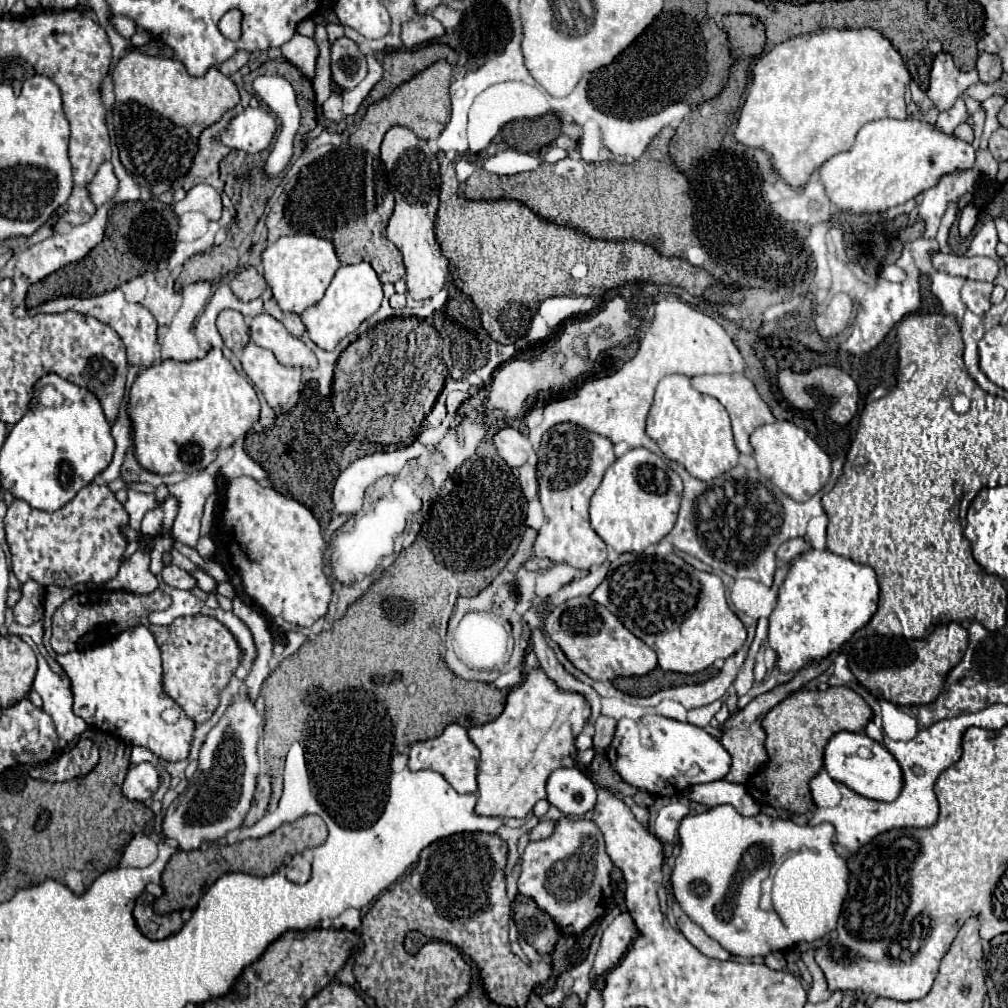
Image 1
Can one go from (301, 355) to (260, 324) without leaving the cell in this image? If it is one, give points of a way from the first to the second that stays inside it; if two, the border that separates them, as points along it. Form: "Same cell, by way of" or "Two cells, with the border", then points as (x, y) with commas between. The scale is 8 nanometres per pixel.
Same cell, by way of (289, 347)

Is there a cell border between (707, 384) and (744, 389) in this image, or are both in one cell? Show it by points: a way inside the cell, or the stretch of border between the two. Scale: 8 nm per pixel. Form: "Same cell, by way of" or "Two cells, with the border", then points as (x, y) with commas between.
Same cell, by way of (726, 394)

